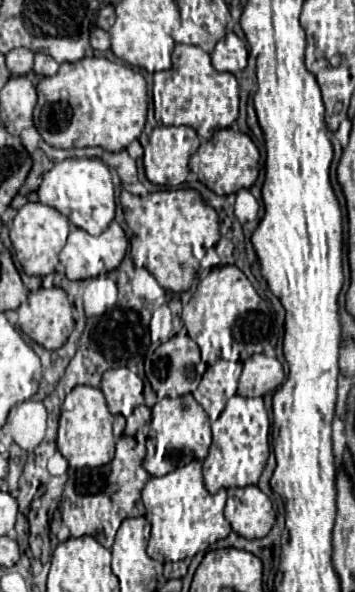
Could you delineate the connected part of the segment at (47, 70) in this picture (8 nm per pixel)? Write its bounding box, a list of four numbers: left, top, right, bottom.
[33,54,59,76]

